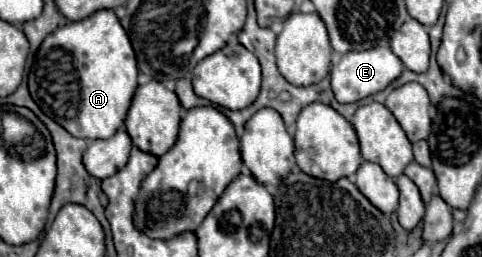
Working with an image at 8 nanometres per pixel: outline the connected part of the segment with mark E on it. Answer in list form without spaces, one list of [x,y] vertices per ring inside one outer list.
[[[378,46],[376,50],[362,50],[362,52],[348,52],[342,56],[342,60],[332,68],[332,92],[340,104],[358,102],[366,96],[372,96],[380,90],[384,90],[390,82],[394,82],[400,72],[404,70],[404,64],[388,46]]]

